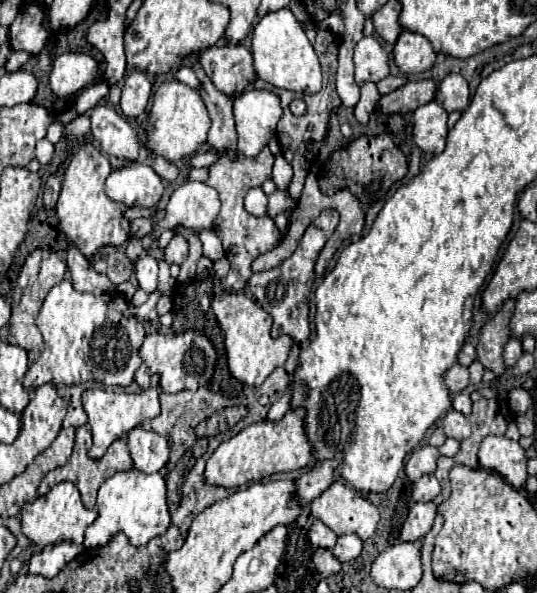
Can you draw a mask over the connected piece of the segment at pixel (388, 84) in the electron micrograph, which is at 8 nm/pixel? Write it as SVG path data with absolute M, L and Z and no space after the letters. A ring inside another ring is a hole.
M385 77L385 79L381 79L381 81L377 83L377 89L379 89L381 95L387 95L387 93L399 89L403 83L407 83L405 77Z

